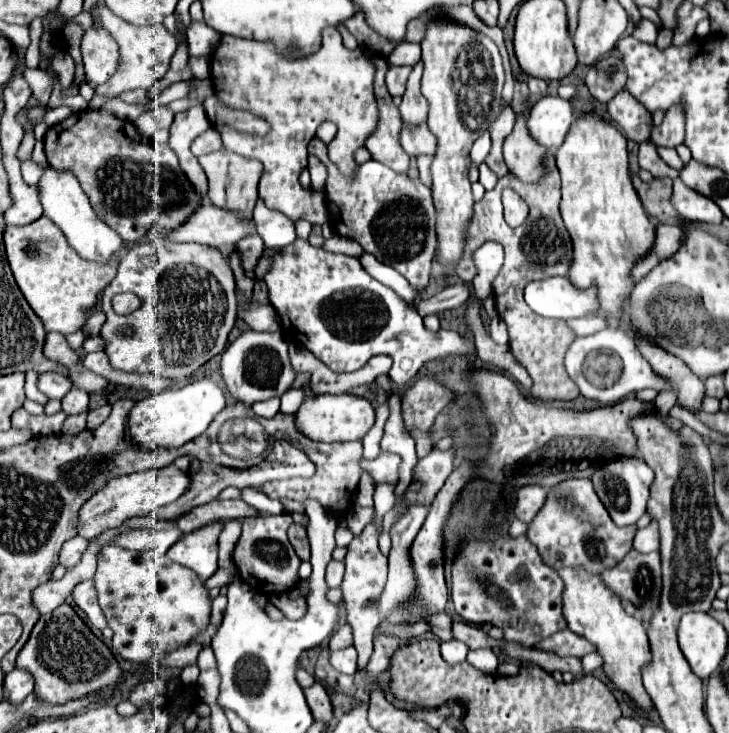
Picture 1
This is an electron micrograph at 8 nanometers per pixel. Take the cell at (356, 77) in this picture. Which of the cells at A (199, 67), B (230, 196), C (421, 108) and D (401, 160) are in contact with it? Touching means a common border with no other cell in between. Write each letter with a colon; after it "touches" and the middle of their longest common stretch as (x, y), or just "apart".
A: touches (210, 66)
B: touches (252, 158)
C: apart
D: touches (373, 92)

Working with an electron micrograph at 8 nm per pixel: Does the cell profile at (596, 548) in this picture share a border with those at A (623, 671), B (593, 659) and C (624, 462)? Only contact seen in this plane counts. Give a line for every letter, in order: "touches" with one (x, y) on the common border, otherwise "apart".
A: touches (578, 566)
B: apart
C: touches (607, 509)

